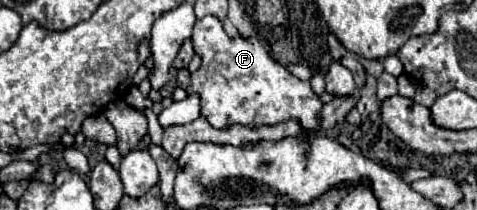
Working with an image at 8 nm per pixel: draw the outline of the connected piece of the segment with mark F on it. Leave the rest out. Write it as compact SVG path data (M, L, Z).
M214 16L196 20L192 32L194 52L202 58L202 66L192 74L192 82L186 88L188 96L200 96L200 114L218 130L222 126L242 124L250 128L276 126L278 122L296 120L302 128L300 140L310 142L320 130L320 110L324 102L312 92L308 80L296 78L280 62L272 58L270 46L254 36L230 38L222 22Z

